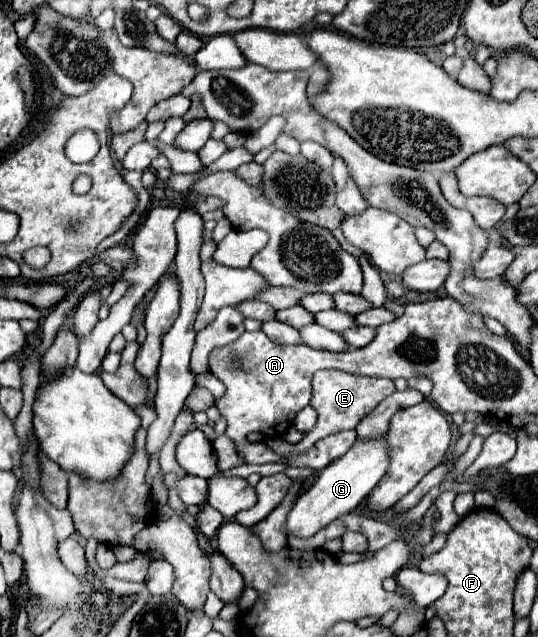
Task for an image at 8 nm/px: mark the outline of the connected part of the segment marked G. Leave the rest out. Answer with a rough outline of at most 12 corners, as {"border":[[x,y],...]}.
{"border":[[383,437],[357,441],[287,513],[309,539],[351,513],[389,465]]}

